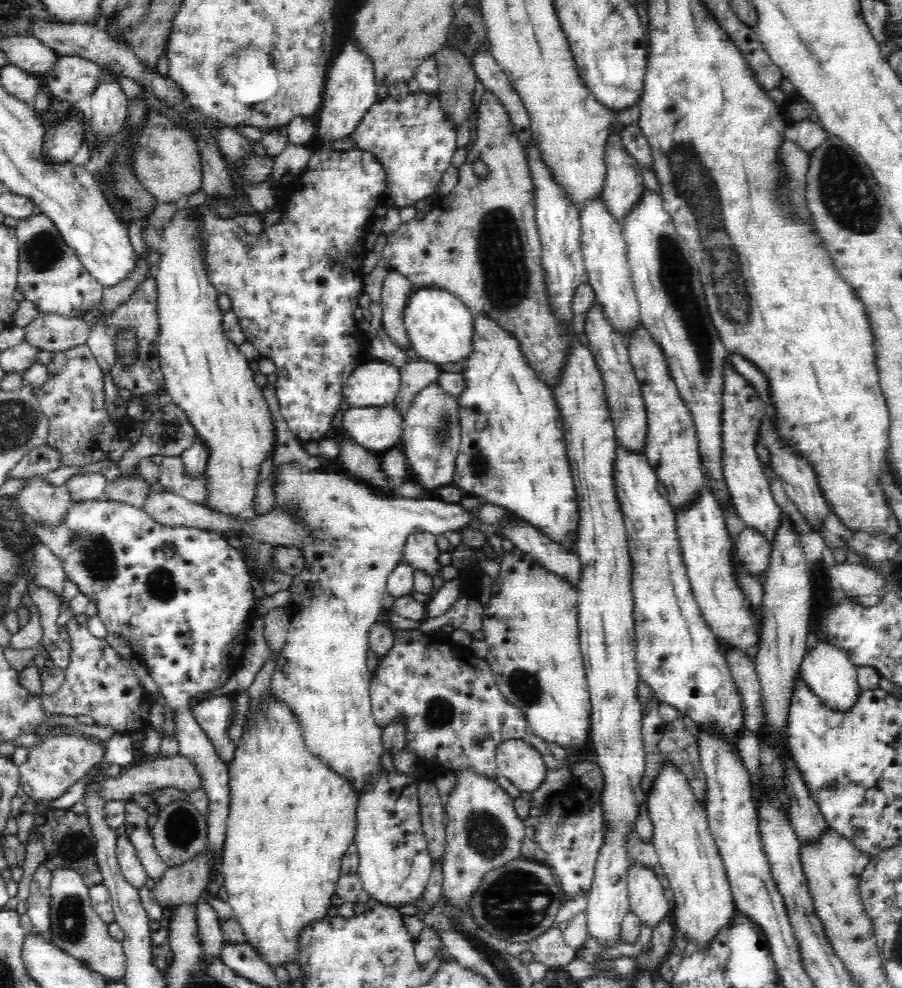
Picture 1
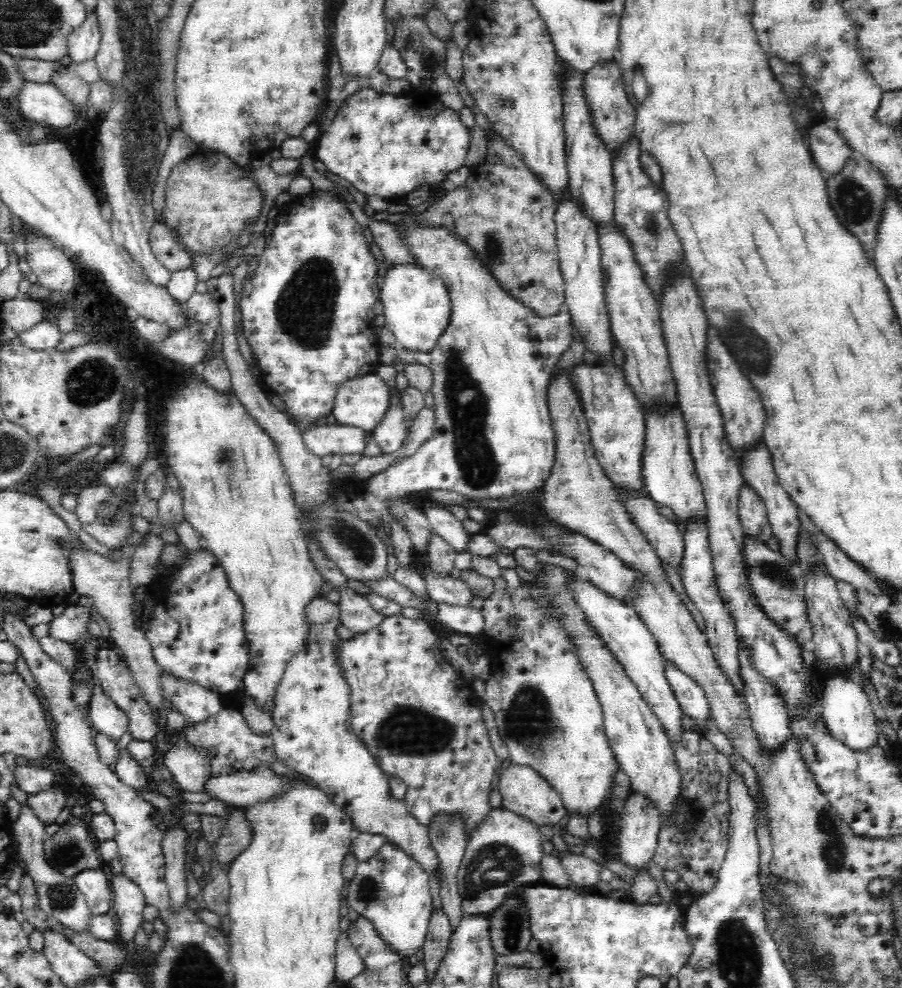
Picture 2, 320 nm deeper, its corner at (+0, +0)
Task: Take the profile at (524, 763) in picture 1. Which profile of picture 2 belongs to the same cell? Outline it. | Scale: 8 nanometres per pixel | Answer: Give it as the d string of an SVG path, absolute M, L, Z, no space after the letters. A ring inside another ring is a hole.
M512 763L501 775L497 790L504 809L521 815L537 828L540 826L556 826L566 816L565 806L562 805L561 795L550 786L550 783L529 766L518 766Z

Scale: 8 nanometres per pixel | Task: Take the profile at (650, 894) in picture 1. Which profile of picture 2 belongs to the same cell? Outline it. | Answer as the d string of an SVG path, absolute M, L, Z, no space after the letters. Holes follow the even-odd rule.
M630 790L628 800L625 801L624 808L621 810L620 829L618 830L618 856L620 856L619 866L634 868L639 872L646 871L646 864L653 858L654 850L657 845L657 836L661 817L659 810L641 793Z

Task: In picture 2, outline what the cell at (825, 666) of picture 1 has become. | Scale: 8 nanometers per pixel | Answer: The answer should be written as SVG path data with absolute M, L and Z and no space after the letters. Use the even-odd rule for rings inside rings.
M834 676L826 682L824 690L820 690L824 694L820 694L819 709L825 720L826 728L830 730L830 734L834 735L834 738L838 739L838 742L855 751L865 751L870 747L875 747L880 733L880 725L876 724L877 718L862 688L862 684L854 684L848 680L848 677Z

